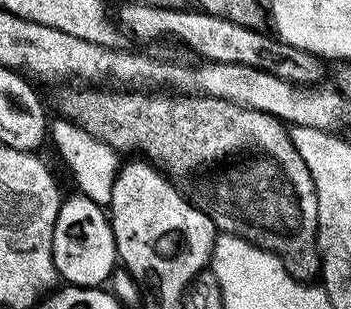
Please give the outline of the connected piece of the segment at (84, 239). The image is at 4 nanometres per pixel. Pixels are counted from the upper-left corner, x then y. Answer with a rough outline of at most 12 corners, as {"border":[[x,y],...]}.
{"border":[[64,198],[52,237],[58,276],[98,287],[117,266],[106,210]]}

